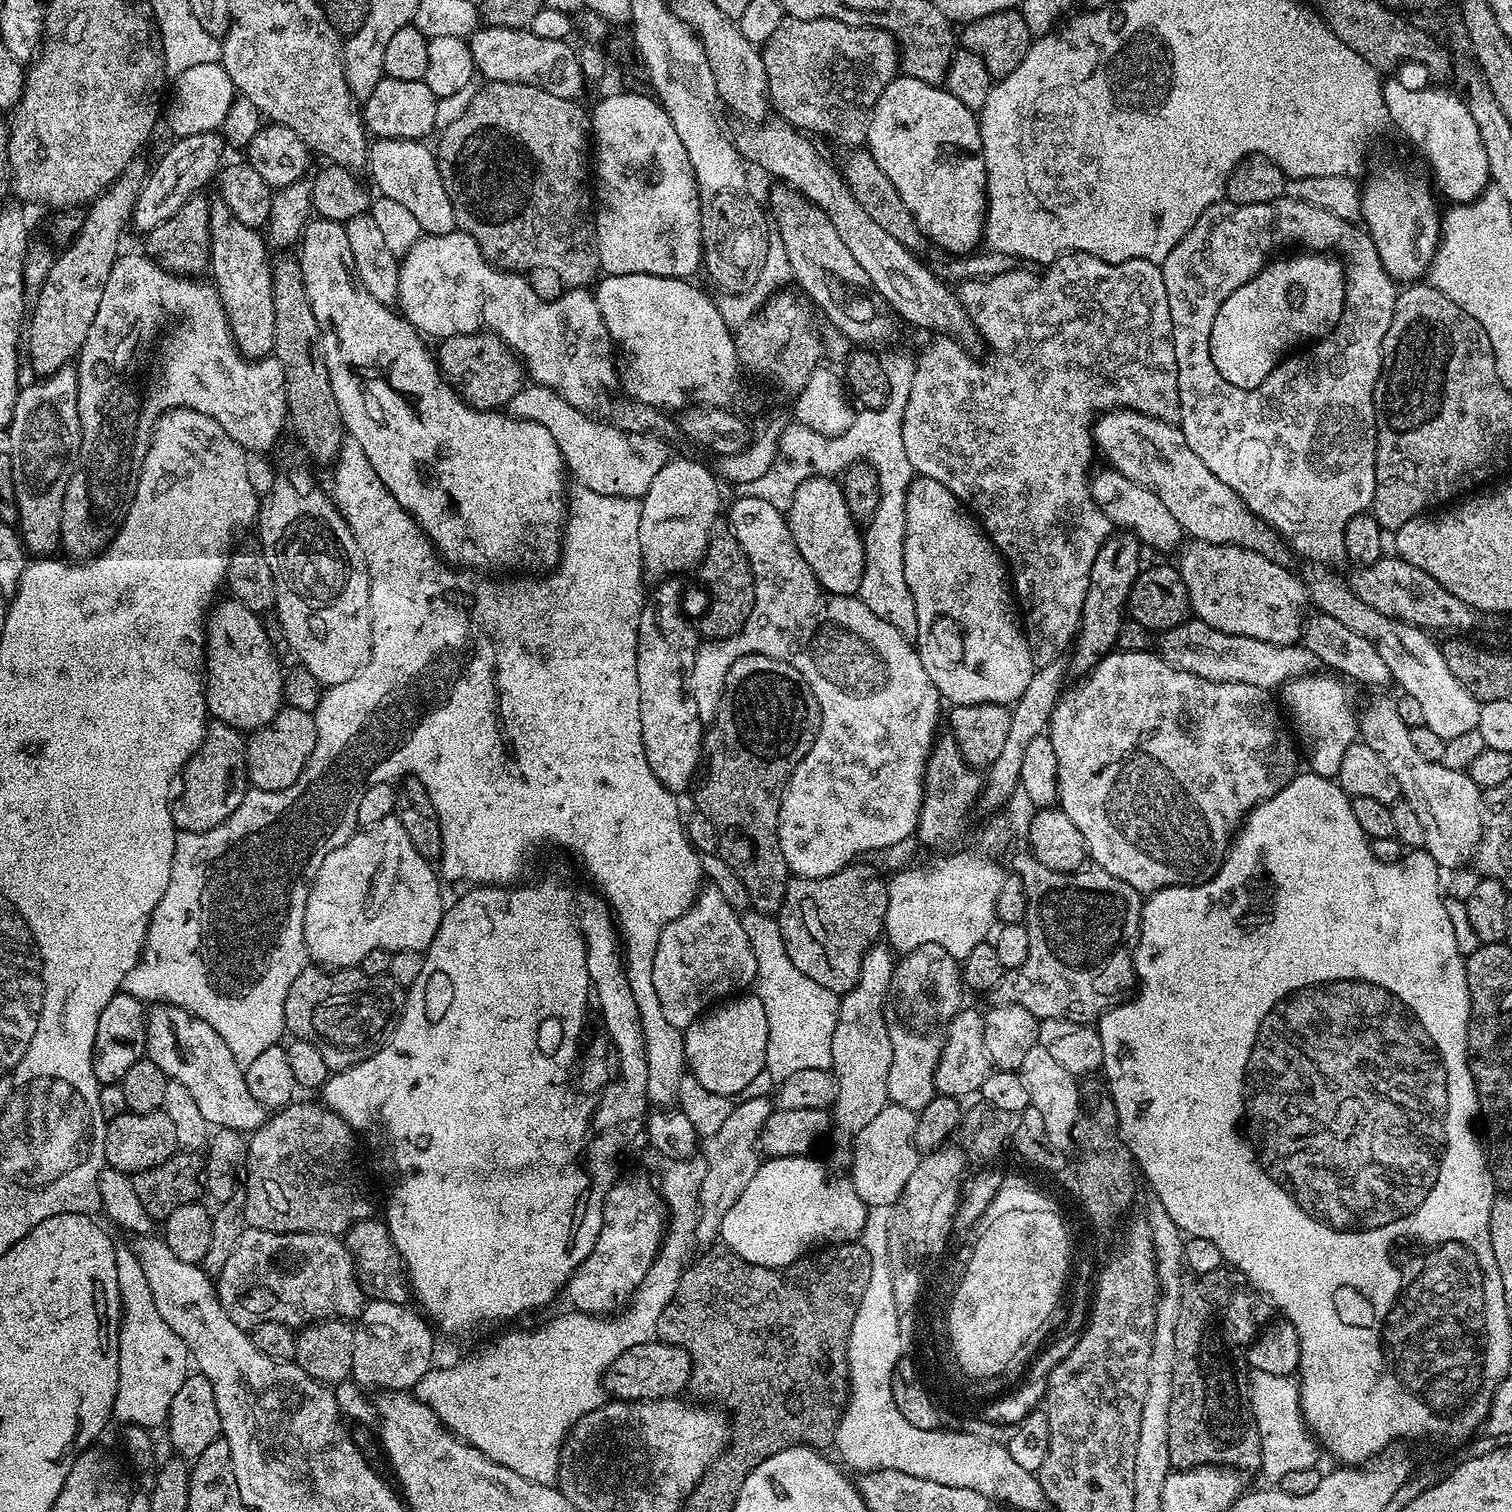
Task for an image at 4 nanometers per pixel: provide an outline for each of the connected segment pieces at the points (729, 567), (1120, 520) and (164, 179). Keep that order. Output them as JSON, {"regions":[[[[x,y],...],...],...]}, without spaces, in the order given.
{"regions":[[[[717,518],[712,523],[712,533],[708,535],[708,549],[704,559],[698,565],[698,573],[708,587],[708,613],[698,620],[698,632],[708,640],[725,640],[742,630],[748,621],[750,610],[754,606],[754,586],[756,580],[752,577],[752,565],[749,553],[736,541],[734,533],[728,529],[724,518]]],[[[1104,466],[1101,472],[1091,473],[1090,487],[1096,507],[1104,511],[1106,518],[1112,521],[1113,525],[1134,532],[1141,545],[1148,547],[1149,544],[1160,552],[1174,551],[1173,553],[1181,547],[1180,523],[1176,521],[1174,514],[1170,514],[1170,510],[1166,510],[1166,506],[1162,506],[1162,502],[1158,502],[1158,494],[1146,490],[1146,486],[1138,486],[1138,482],[1126,478],[1126,474],[1116,471],[1111,466]]],[[[217,131],[200,133],[198,135],[190,135],[184,138],[178,138],[166,152],[166,154],[159,160],[157,166],[151,169],[148,179],[145,180],[144,188],[135,202],[135,208],[132,211],[131,225],[141,232],[147,234],[152,232],[166,219],[172,218],[178,212],[186,201],[192,199],[197,195],[211,179],[212,181],[219,175],[221,171],[224,158],[223,152],[226,152],[226,145],[223,135]]]]}

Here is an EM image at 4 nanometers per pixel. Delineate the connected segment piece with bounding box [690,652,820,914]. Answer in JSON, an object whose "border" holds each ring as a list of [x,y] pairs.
{"border":[[[755,652],[749,656],[739,656],[734,662],[734,666],[730,666],[730,670],[724,679],[724,689],[720,695],[720,701],[716,707],[716,719],[707,725],[704,733],[704,741],[700,744],[700,767],[694,777],[694,783],[691,785],[692,800],[695,811],[706,814],[706,818],[710,818],[710,822],[716,824],[716,833],[718,834],[718,846],[716,852],[719,853],[726,865],[742,880],[742,885],[749,894],[749,902],[751,907],[757,912],[765,914],[779,913],[784,895],[786,894],[786,886],[790,879],[788,871],[788,863],[782,854],[782,846],[778,838],[778,826],[780,825],[780,799],[784,793],[784,787],[788,784],[788,779],[792,777],[792,771],[798,766],[798,762],[802,762],[802,758],[810,750],[810,746],[814,746],[814,738],[820,729],[820,707],[818,706],[818,698],[810,690],[810,686],[802,678],[802,674],[798,670],[794,670],[794,666],[787,660],[779,660],[778,658],[770,658]]]}

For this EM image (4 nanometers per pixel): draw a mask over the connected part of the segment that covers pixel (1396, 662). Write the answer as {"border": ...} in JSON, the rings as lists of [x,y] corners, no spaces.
{"border":[[[1316,576],[1307,581],[1306,587],[1319,611],[1338,618],[1342,626],[1350,626],[1356,634],[1362,634],[1375,646],[1378,654],[1382,654],[1395,683],[1400,683],[1404,687],[1401,689],[1422,705],[1424,725],[1434,730],[1438,738],[1446,741],[1458,738],[1458,734],[1466,734],[1466,730],[1477,730],[1480,701],[1466,690],[1466,686],[1462,686],[1462,682],[1458,682],[1458,678],[1454,678],[1454,673],[1446,666],[1446,658],[1442,658],[1440,644],[1432,641],[1425,629],[1378,614],[1378,610],[1366,606],[1366,602],[1356,596],[1345,577],[1343,580],[1340,576]]]}

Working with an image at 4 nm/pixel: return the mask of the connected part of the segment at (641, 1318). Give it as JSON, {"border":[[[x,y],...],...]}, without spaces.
{"border":[[[648,1146],[645,1149],[640,1160],[644,1163],[645,1170],[653,1176],[651,1179],[660,1180],[658,1191],[666,1209],[666,1231],[659,1256],[652,1263],[643,1284],[632,1293],[623,1311],[605,1318],[600,1314],[567,1310],[568,1312],[530,1329],[529,1332],[506,1333],[497,1344],[490,1345],[485,1352],[480,1352],[469,1360],[460,1360],[449,1368],[433,1366],[416,1383],[414,1395],[436,1411],[436,1417],[449,1432],[456,1433],[461,1440],[472,1444],[494,1462],[514,1470],[514,1474],[522,1474],[522,1478],[530,1482],[550,1485],[557,1483],[556,1475],[564,1439],[568,1437],[578,1418],[598,1410],[606,1403],[604,1374],[608,1367],[626,1350],[639,1344],[653,1343],[657,1339],[658,1318],[662,1318],[662,1310],[666,1310],[670,1298],[674,1298],[680,1274],[693,1255],[696,1223],[700,1216],[702,1178],[706,1174],[703,1159],[672,1160],[656,1148]]]}

